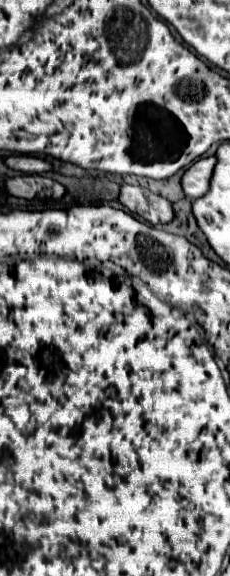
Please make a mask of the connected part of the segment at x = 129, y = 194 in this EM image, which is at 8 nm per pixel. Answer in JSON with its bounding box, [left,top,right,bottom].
[119,185,175,225]

